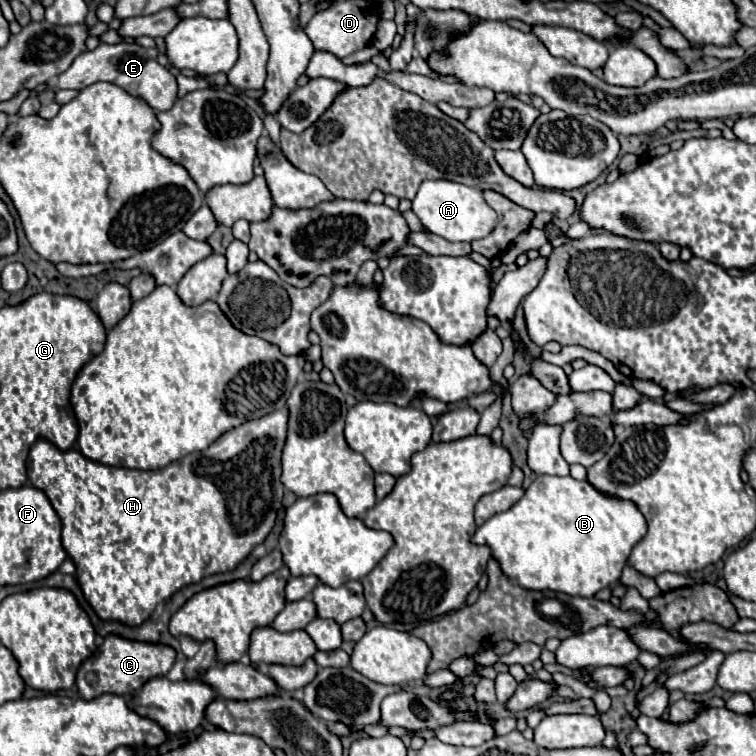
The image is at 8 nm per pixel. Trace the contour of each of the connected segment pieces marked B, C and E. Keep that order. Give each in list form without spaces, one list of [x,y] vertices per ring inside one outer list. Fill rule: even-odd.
[[[537,476],[537,480],[525,490],[525,496],[509,510],[489,518],[471,536],[473,544],[489,546],[493,560],[499,560],[503,574],[511,584],[519,584],[527,590],[553,590],[569,596],[595,596],[599,590],[613,586],[631,548],[647,534],[647,522],[633,502],[609,498],[597,492],[589,482],[579,482],[571,476]]]
[[[107,636],[105,642],[97,648],[97,652],[81,664],[77,672],[77,688],[83,700],[93,700],[95,696],[101,696],[105,692],[131,696],[137,694],[143,688],[143,684],[147,684],[147,680],[165,676],[171,670],[173,662],[175,662],[175,650],[163,644],[143,644],[143,642],[123,640],[119,636]],[[87,672],[97,672],[99,680],[95,684],[89,684],[85,680]]]
[[[121,42],[115,46],[99,44],[95,50],[87,50],[79,54],[73,64],[59,74],[57,88],[71,88],[71,90],[83,90],[95,82],[111,82],[121,86],[133,96],[143,98],[153,110],[161,112],[171,108],[177,100],[177,80],[175,76],[157,62],[159,52],[155,48],[143,48],[135,42]]]

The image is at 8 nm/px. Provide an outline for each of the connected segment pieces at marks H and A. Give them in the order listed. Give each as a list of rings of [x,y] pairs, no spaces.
[[[287,408],[275,410],[259,420],[249,420],[245,424],[241,424],[239,428],[229,430],[227,434],[223,434],[219,440],[215,440],[207,452],[193,452],[187,454],[185,458],[169,464],[163,470],[155,470],[155,472],[143,472],[143,470],[129,470],[129,468],[115,468],[115,466],[105,466],[93,460],[87,460],[81,452],[77,450],[69,450],[69,452],[61,452],[57,450],[51,442],[47,440],[37,440],[31,446],[29,452],[29,484],[33,488],[39,488],[47,494],[51,506],[55,508],[57,516],[61,518],[63,524],[63,532],[61,532],[61,542],[65,552],[69,554],[69,558],[75,564],[75,578],[83,590],[85,600],[89,602],[89,606],[95,610],[95,614],[101,620],[119,620],[123,624],[131,624],[131,626],[139,626],[143,624],[153,610],[157,608],[157,604],[169,600],[175,592],[179,592],[179,588],[185,588],[187,584],[197,584],[199,580],[219,574],[219,572],[231,572],[237,566],[241,566],[247,556],[253,552],[255,546],[263,544],[263,540],[267,538],[269,530],[275,524],[277,518],[277,510],[281,508],[281,500],[283,500],[283,484],[281,484],[281,450],[285,446],[287,440]]]
[[[425,180],[417,190],[411,210],[431,234],[437,234],[449,242],[473,242],[485,238],[497,224],[497,214],[483,200],[483,192],[479,188],[471,188],[451,180]]]

